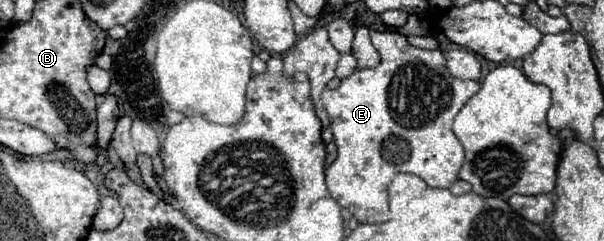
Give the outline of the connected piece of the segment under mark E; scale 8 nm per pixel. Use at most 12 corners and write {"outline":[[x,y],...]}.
{"outline":[[372,32],[382,56],[324,90],[332,198],[388,220],[396,172],[458,180],[452,132],[480,82],[440,50]]}

